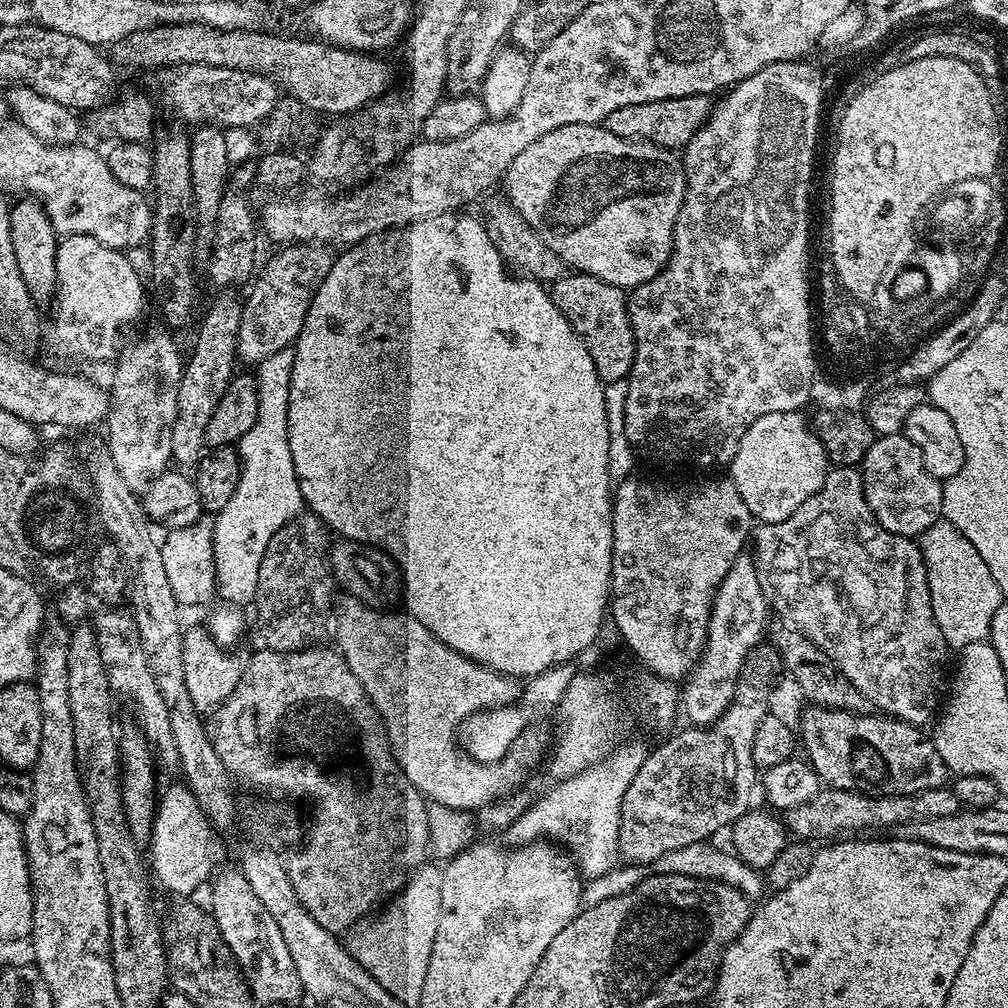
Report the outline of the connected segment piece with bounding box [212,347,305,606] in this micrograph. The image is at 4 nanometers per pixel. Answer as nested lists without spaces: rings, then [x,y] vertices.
[[[295,347],[283,348],[278,354],[270,354],[270,358],[255,369],[258,418],[238,445],[240,477],[234,498],[230,498],[223,510],[214,516],[216,590],[221,601],[233,606],[251,605],[255,601],[258,566],[266,554],[270,538],[274,538],[286,522],[300,515],[305,507],[288,441],[288,384],[292,381],[295,353]]]

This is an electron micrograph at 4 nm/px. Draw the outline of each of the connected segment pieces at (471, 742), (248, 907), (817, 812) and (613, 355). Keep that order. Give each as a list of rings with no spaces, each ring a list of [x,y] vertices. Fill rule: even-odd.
[[[571,663],[561,664],[558,668],[551,668],[542,674],[531,677],[523,685],[520,699],[514,704],[503,704],[497,708],[486,708],[483,712],[476,712],[467,717],[460,725],[458,743],[468,756],[473,756],[483,764],[497,764],[508,753],[513,751],[521,743],[520,735],[535,722],[536,716],[548,712],[557,707],[560,699],[570,685],[574,668]]]
[[[232,868],[226,869],[220,877],[217,875],[211,881],[212,916],[217,920],[222,938],[229,944],[232,956],[243,972],[253,998],[264,1006],[292,1004],[296,999],[301,999],[302,989],[298,974],[294,970],[294,958],[290,958],[290,950],[287,949],[286,942],[282,942],[282,930],[278,930],[278,922],[270,918],[270,910],[262,906],[258,894],[250,890],[250,882],[246,882],[244,873]]]
[[[825,787],[810,802],[802,802],[802,806],[794,806],[783,813],[782,819],[787,831],[792,832],[800,842],[828,842],[845,834],[860,834],[863,828],[888,828],[894,830],[899,824],[906,822],[922,822],[926,818],[946,818],[950,814],[961,811],[960,799],[951,787],[922,790],[914,794],[901,796],[878,796],[865,794],[847,788]]]
[[[573,271],[559,276],[550,285],[550,295],[554,306],[570,322],[570,326],[582,338],[590,358],[594,358],[594,370],[598,370],[604,384],[627,380],[632,371],[636,339],[628,317],[628,301],[623,288],[602,282],[584,272]],[[572,275],[572,276],[571,276]]]

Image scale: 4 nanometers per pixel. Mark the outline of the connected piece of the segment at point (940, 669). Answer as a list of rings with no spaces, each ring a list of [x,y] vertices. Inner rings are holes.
[[[833,467],[825,476],[824,485],[809,500],[802,502],[802,506],[798,506],[798,510],[794,510],[794,514],[790,514],[790,518],[773,524],[760,524],[754,532],[754,544],[755,540],[754,559],[760,574],[760,585],[773,613],[775,615],[777,613],[779,615],[777,617],[783,623],[798,629],[804,637],[830,657],[843,676],[856,689],[867,695],[868,700],[877,711],[900,719],[906,724],[922,726],[926,721],[929,723],[938,706],[936,696],[944,674],[944,658],[948,654],[948,647],[933,617],[927,586],[927,568],[915,539],[890,534],[874,518],[864,497],[864,482],[861,473],[856,468]]]

